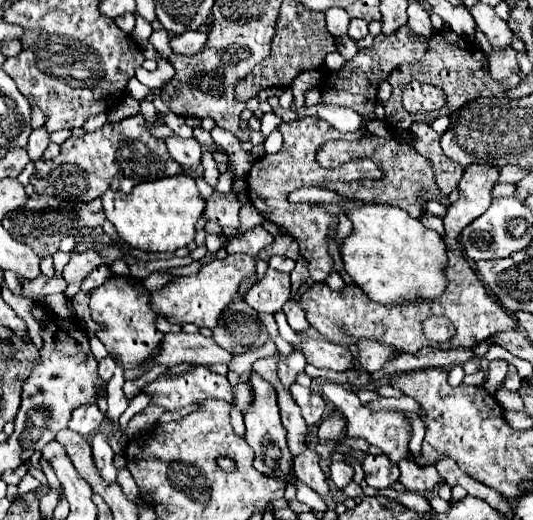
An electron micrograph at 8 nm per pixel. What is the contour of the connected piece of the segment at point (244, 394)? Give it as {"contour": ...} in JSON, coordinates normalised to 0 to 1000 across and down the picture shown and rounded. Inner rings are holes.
{"contour":[[[448,729],[448,737],[437,744],[441,756],[441,783],[460,794],[463,779],[471,779],[471,740],[463,740],[463,729]]]}

